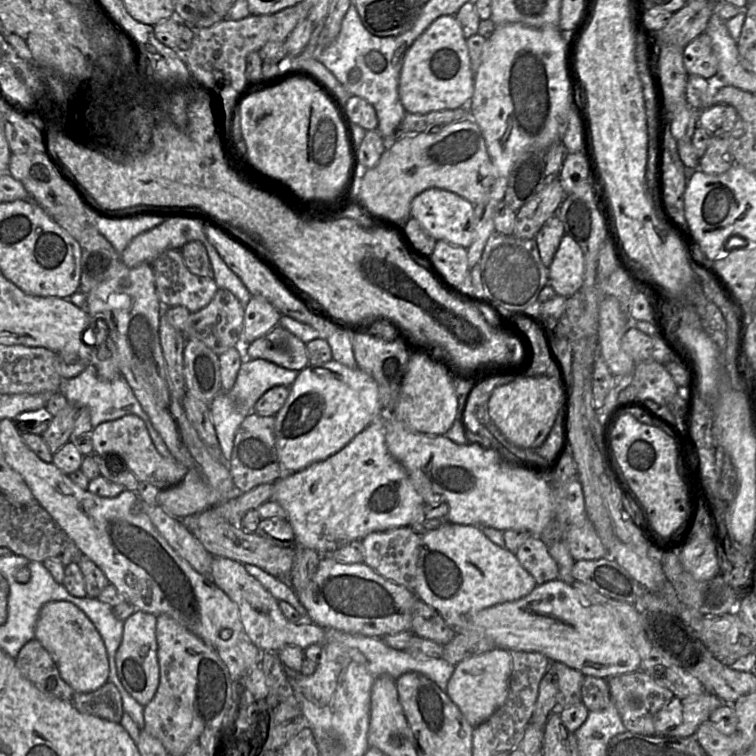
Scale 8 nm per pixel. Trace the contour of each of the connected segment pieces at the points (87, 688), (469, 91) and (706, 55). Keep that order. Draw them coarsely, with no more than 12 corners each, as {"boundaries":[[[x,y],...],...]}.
{"boundaries":[[[67,601],[40,610],[35,638],[77,692],[108,682],[105,644]],[[453,15],[405,53],[406,113],[466,107],[474,78]],[[706,32],[686,45],[688,75],[716,84],[718,59]]]}

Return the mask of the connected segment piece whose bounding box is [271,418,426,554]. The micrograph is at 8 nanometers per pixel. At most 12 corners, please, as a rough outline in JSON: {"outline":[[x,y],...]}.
{"outline":[[382,418],[274,482],[297,546],[410,527],[426,505]]}

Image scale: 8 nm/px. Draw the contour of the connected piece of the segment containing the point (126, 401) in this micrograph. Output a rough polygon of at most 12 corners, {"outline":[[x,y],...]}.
{"outline":[[93,366],[61,380],[69,404],[89,409],[93,429],[127,415],[144,422],[158,453],[173,459],[122,377]]}

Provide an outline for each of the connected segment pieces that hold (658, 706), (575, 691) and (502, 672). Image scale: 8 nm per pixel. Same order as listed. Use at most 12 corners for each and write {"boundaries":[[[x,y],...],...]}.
{"boundaries":[[[640,669],[607,681],[626,731],[654,735],[675,697]],[[552,662],[558,677],[557,708],[582,701],[585,675]],[[508,650],[459,662],[446,694],[472,727],[506,701]]]}

